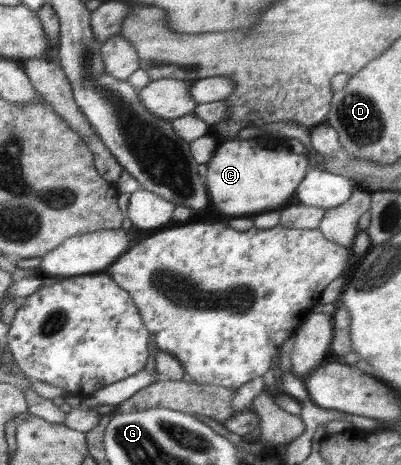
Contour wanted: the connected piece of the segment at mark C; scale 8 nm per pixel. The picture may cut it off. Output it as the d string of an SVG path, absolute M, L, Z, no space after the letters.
M268 135L253 140L233 139L222 142L218 144L212 159L206 165L207 175L203 178L215 207L227 215L239 215L241 219L243 217L251 219L255 217L255 213L266 213L271 212L271 209L281 208L281 205L285 205L285 201L295 197L296 188L309 170L306 153L302 152L301 148L288 139Z

